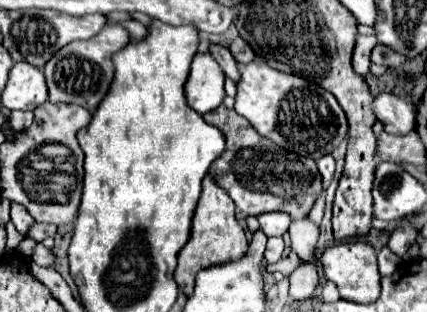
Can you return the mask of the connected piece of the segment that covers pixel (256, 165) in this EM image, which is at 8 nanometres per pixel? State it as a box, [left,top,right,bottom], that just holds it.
[204,106,322,220]

